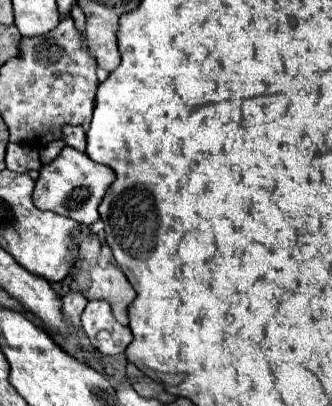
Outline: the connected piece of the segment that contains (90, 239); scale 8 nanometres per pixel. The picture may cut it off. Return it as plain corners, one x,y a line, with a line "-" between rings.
80,227
78,235
76,235
76,241
78,241
78,259
72,265
72,275
74,275
72,289
82,289
88,299
106,299
106,301
110,301
112,313
118,319
118,323
128,325
128,305
136,299
136,291
132,289
126,275
118,267
114,267
114,265
100,267
98,265
100,241
98,241
96,235
92,235
88,229

